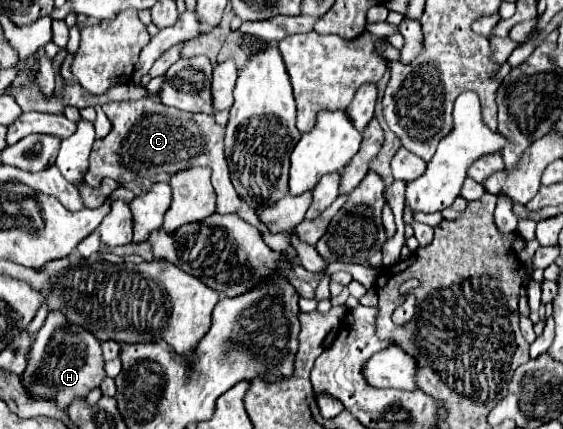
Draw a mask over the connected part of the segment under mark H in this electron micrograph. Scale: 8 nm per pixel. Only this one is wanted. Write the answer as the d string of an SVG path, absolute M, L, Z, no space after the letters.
M51 310L35 336L33 354L29 354L29 366L21 378L33 398L53 398L53 402L65 410L73 398L85 398L87 392L97 388L105 378L99 340L83 326L69 322L59 310Z

